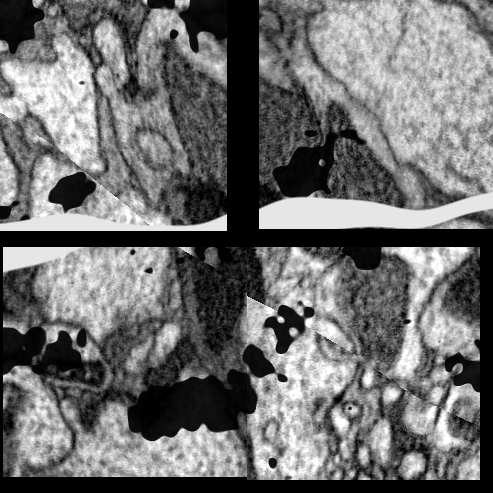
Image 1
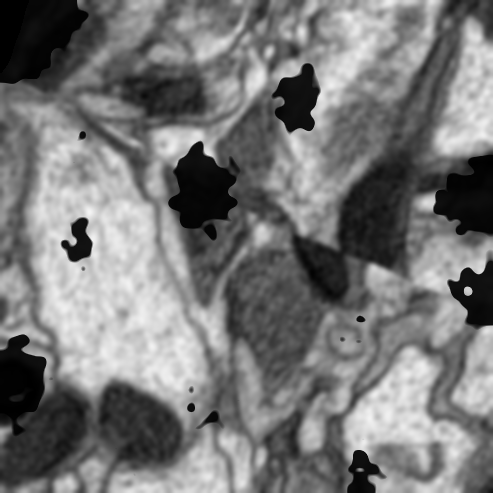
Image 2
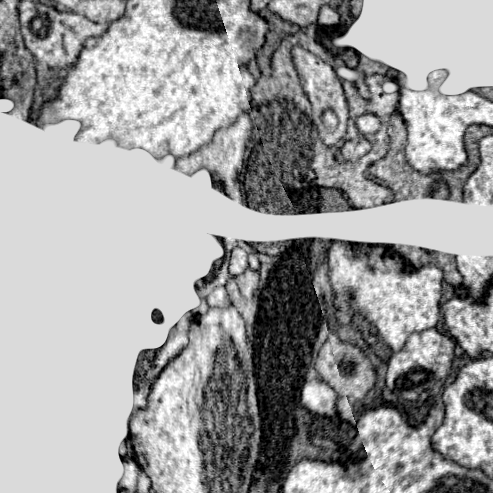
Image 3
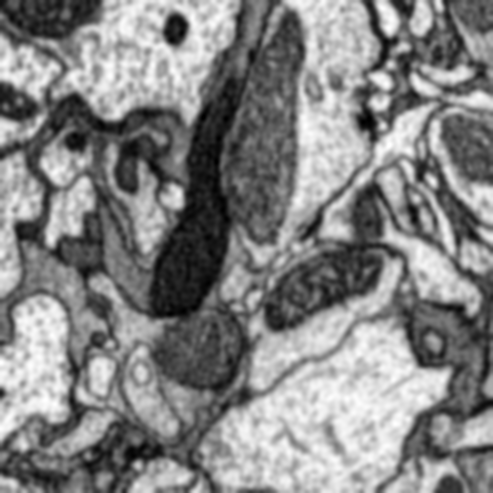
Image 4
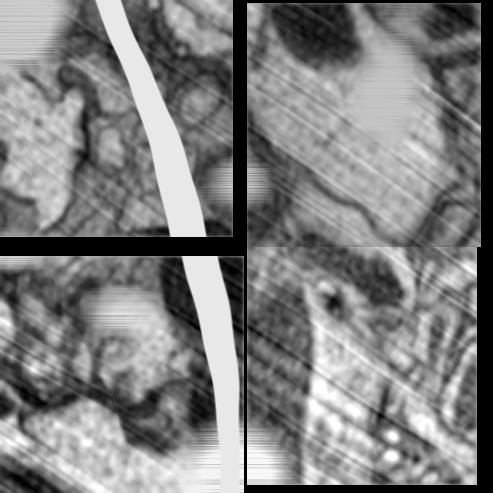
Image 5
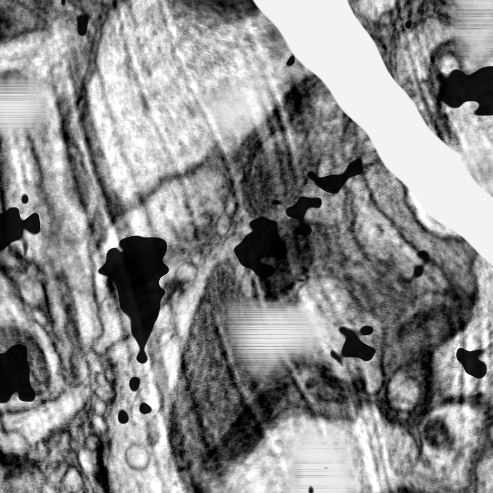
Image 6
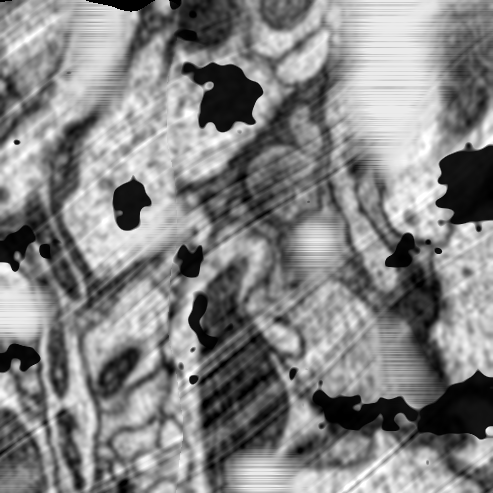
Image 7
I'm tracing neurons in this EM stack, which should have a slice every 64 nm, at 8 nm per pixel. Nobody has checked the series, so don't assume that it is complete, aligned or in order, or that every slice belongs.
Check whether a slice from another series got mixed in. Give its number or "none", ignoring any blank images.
none

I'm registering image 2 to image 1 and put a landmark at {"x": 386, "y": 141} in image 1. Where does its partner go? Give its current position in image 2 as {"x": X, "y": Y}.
{"x": 159, "y": 234}

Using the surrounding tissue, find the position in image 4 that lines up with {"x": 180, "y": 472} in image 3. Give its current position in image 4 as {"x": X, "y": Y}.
{"x": 313, "y": 114}

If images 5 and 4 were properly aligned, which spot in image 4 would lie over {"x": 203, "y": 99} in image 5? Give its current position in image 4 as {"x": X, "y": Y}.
{"x": 162, "y": 422}

